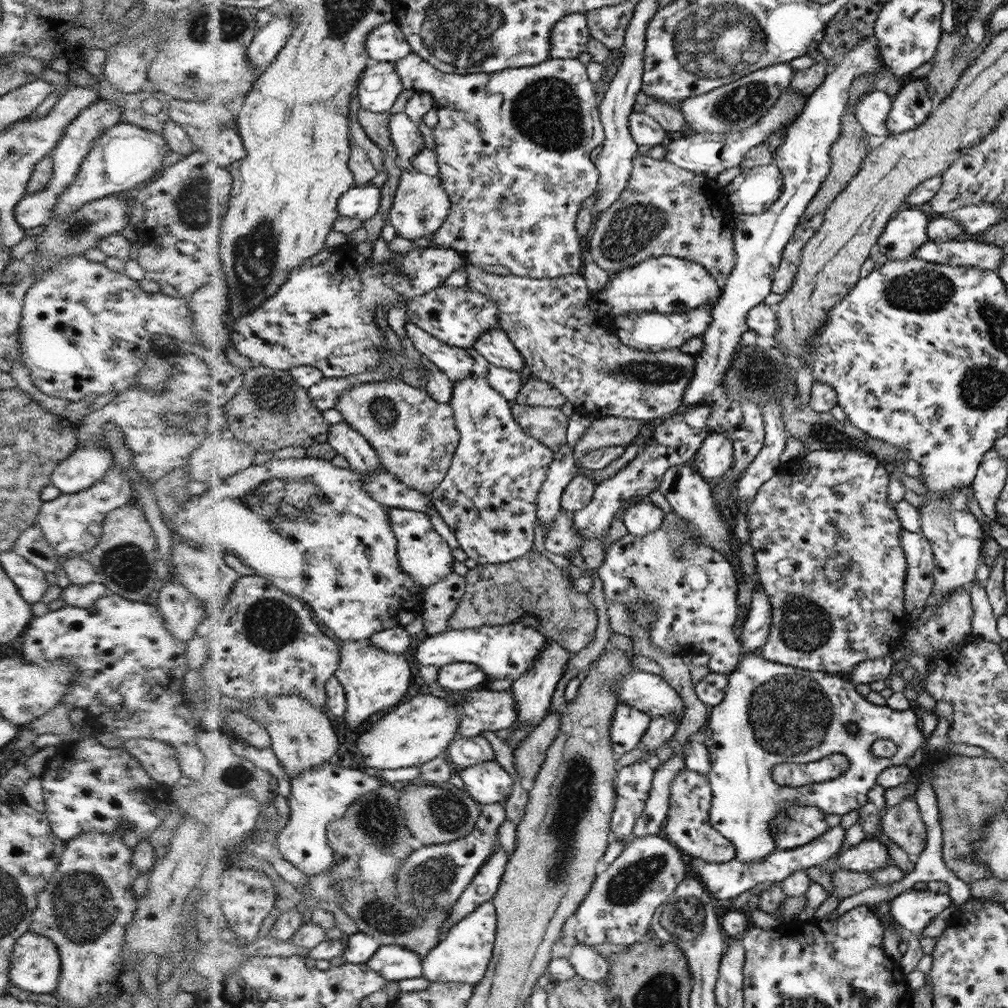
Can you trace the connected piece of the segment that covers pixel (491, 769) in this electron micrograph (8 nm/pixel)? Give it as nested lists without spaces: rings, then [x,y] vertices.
[[[487,760],[457,773],[464,782],[465,790],[483,805],[505,804],[514,786],[512,776],[496,760]]]

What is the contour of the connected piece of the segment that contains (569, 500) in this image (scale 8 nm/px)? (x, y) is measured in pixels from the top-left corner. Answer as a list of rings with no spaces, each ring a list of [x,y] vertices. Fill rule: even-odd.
[[[579,470],[561,496],[561,508],[564,511],[576,512],[586,509],[593,498],[596,484],[586,470]]]

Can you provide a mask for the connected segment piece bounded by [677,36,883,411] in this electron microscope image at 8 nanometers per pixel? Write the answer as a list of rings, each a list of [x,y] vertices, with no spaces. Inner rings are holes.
[[[868,36],[857,44],[856,49],[849,50],[836,62],[838,65],[835,70],[826,75],[821,86],[806,99],[802,112],[787,127],[785,142],[774,154],[773,162],[781,169],[784,177],[784,190],[780,198],[762,214],[735,215],[733,229],[737,265],[722,284],[720,300],[711,310],[713,319],[700,336],[701,347],[695,354],[697,372],[692,376],[684,394],[684,402],[677,411],[709,401],[712,390],[723,384],[722,380],[734,363],[734,353],[740,346],[740,338],[749,329],[749,312],[771,293],[773,278],[780,268],[786,244],[792,239],[801,216],[831,171],[830,152],[841,136],[853,80],[866,73],[876,73],[883,66],[876,41]]]

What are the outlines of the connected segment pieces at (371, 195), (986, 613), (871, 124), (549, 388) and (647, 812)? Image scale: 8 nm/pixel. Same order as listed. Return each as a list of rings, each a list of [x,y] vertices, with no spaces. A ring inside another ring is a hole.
[[[375,185],[355,186],[341,198],[339,208],[342,216],[366,221],[374,218],[381,209],[383,187]]]
[[[973,581],[967,591],[972,595],[973,601],[972,632],[987,641],[1000,644],[1003,638],[998,633],[998,629],[996,629],[996,618],[993,615],[993,608],[989,603],[987,592],[982,582]]]
[[[876,88],[868,93],[855,107],[857,121],[867,134],[885,138],[889,134],[886,124],[893,97],[884,89]]]
[[[526,376],[520,394],[510,403],[560,408],[567,398],[553,384]]]
[[[681,751],[679,754],[674,753],[662,766],[655,767],[649,798],[633,826],[634,840],[662,833],[669,816],[670,784],[678,773],[684,771],[684,761],[685,756]]]

